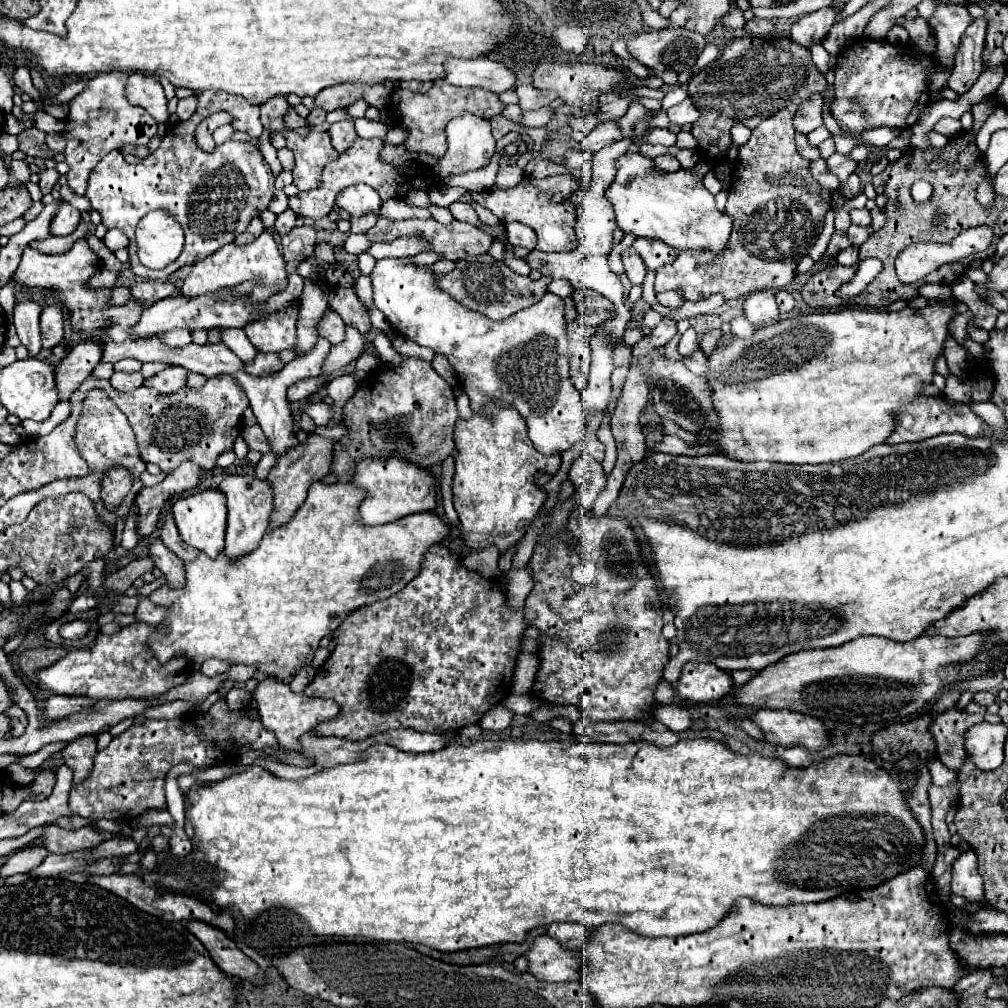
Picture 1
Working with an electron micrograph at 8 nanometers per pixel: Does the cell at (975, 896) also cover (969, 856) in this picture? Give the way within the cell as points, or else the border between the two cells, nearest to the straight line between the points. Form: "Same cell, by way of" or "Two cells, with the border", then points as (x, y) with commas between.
Same cell, by way of (966, 879)

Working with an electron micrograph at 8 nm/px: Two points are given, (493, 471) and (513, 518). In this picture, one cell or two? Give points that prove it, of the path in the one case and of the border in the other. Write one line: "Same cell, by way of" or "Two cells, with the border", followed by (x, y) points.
Same cell, by way of (497, 492)

